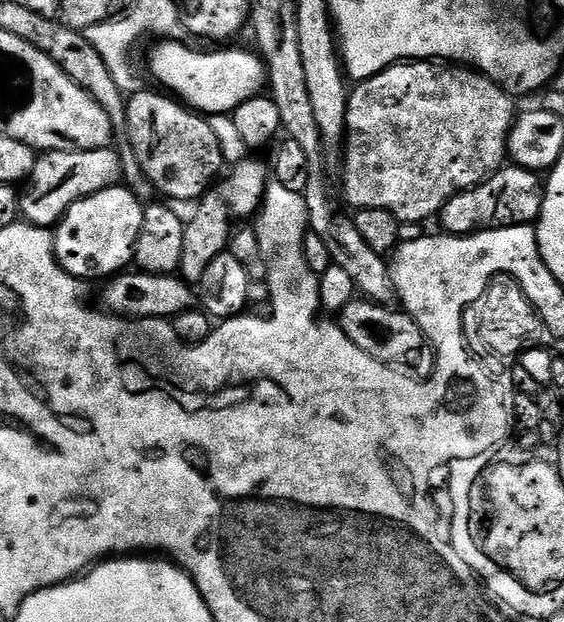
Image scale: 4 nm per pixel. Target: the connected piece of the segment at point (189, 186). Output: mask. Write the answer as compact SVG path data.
M136 89L126 99L129 140L133 152L137 152L137 164L141 164L145 176L160 195L172 198L167 200L194 203L211 189L225 170L217 132L213 132L204 115L188 108L182 101L158 89L143 89Z

